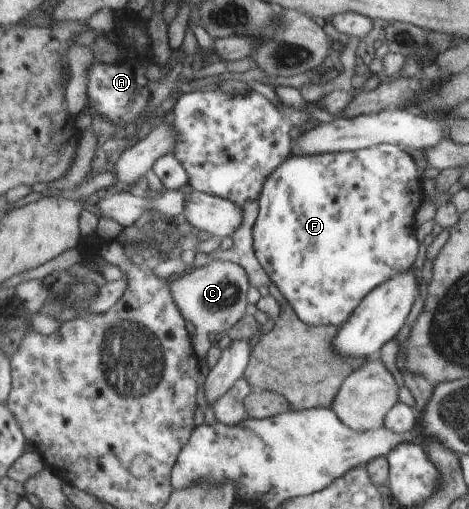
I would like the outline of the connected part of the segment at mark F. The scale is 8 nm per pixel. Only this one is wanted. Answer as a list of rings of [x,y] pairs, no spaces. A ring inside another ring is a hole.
[[[381,143],[366,149],[354,151],[332,152],[319,154],[318,156],[292,157],[287,158],[264,183],[264,188],[259,198],[259,214],[252,230],[254,238],[254,250],[260,264],[268,272],[273,283],[284,293],[290,306],[298,313],[306,324],[314,326],[332,325],[339,326],[346,322],[350,315],[357,310],[358,303],[365,298],[377,284],[389,279],[390,276],[406,271],[418,252],[418,244],[414,238],[414,212],[424,200],[420,180],[418,180],[418,170],[412,162],[412,158],[406,154],[406,150],[400,149],[398,145]]]

